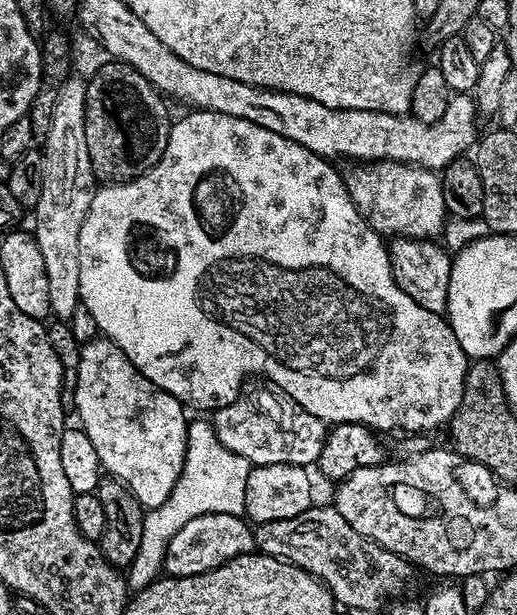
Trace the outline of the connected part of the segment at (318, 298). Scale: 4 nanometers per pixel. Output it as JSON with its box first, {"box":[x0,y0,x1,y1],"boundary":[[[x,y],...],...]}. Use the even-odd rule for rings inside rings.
{"box":[79,110,470,434],"boundary":[[[193,110],[188,113],[190,116],[185,116],[181,121],[174,123],[169,129],[169,141],[167,142],[167,150],[161,155],[161,160],[151,170],[147,170],[139,178],[129,180],[126,184],[105,184],[104,186],[98,187],[93,193],[93,201],[89,207],[89,213],[83,218],[83,226],[79,230],[79,294],[81,295],[81,304],[87,306],[87,310],[91,310],[91,318],[95,318],[97,323],[97,331],[102,337],[114,340],[119,346],[119,350],[123,350],[123,354],[127,354],[127,358],[132,364],[139,370],[139,374],[143,374],[143,378],[147,378],[151,381],[159,390],[163,390],[167,394],[174,396],[181,405],[186,409],[192,410],[192,408],[202,408],[205,414],[212,413],[214,410],[227,406],[231,402],[235,402],[237,397],[242,395],[243,387],[241,383],[244,382],[245,376],[266,376],[273,385],[276,386],[288,399],[293,400],[303,410],[307,410],[307,414],[315,414],[315,418],[324,420],[326,425],[332,426],[334,424],[365,424],[367,427],[372,428],[374,433],[382,434],[381,432],[409,432],[408,434],[430,434],[436,428],[441,428],[450,423],[458,410],[461,408],[463,402],[463,394],[465,390],[465,379],[467,378],[467,370],[470,366],[469,355],[463,350],[463,346],[459,344],[459,338],[456,332],[449,325],[448,319],[442,313],[432,312],[431,310],[425,310],[423,306],[419,306],[419,302],[415,302],[410,296],[403,290],[399,290],[399,286],[395,282],[393,277],[393,271],[391,270],[391,262],[389,261],[389,250],[386,241],[383,236],[375,231],[366,222],[359,210],[355,208],[354,202],[351,200],[351,194],[348,193],[347,186],[343,179],[342,173],[332,168],[330,161],[323,156],[316,156],[311,150],[307,150],[303,146],[299,146],[295,142],[291,142],[287,138],[283,138],[283,134],[275,134],[275,130],[267,130],[263,126],[255,126],[255,122],[247,122],[247,118],[235,118],[231,114],[219,114],[218,112],[206,112],[204,110]],[[211,166],[219,166],[219,168],[229,168],[231,174],[237,176],[237,180],[247,186],[247,194],[245,194],[245,204],[243,204],[243,210],[233,226],[233,230],[227,234],[227,254],[219,254],[217,248],[213,252],[213,248],[203,248],[203,254],[201,252],[193,252],[191,254],[191,232],[183,232],[183,222],[187,224],[187,220],[183,220],[183,216],[187,216],[191,222],[193,222],[193,210],[191,210],[191,190],[197,182],[197,178],[209,170]],[[155,216],[157,220],[161,222],[161,228],[167,228],[167,240],[173,242],[177,246],[177,270],[175,270],[175,276],[169,278],[169,280],[159,280],[157,274],[133,274],[133,264],[129,260],[129,256],[125,254],[125,236],[127,236],[127,228],[131,226],[133,220],[143,220],[143,222],[151,222],[155,224]]]}

